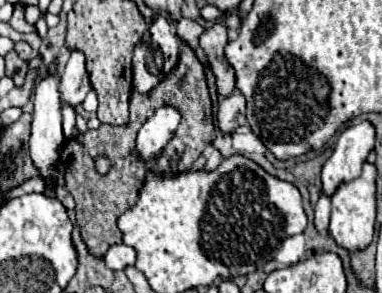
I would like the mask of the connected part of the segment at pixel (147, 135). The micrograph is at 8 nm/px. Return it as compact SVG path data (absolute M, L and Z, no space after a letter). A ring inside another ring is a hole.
M162 106L158 108L140 128L138 140L136 140L136 150L134 154L140 160L152 160L158 158L162 148L168 144L172 136L172 122L180 122L178 110L172 106Z

